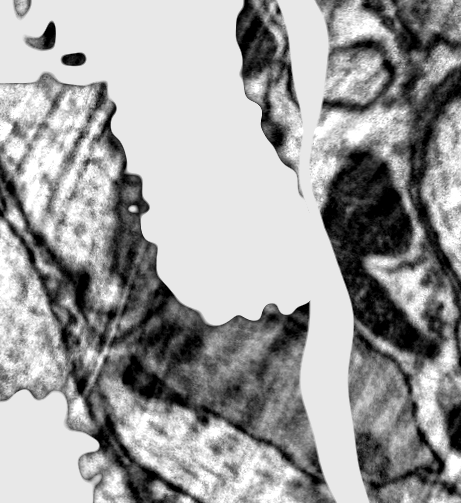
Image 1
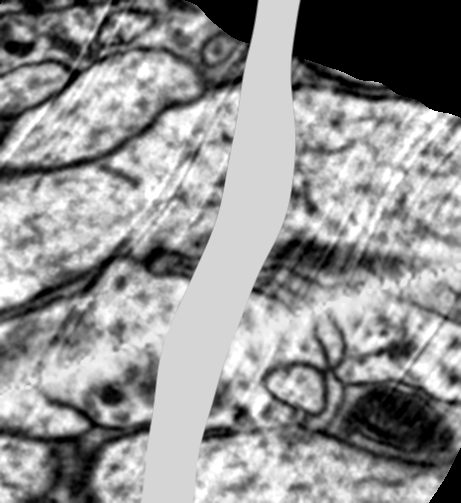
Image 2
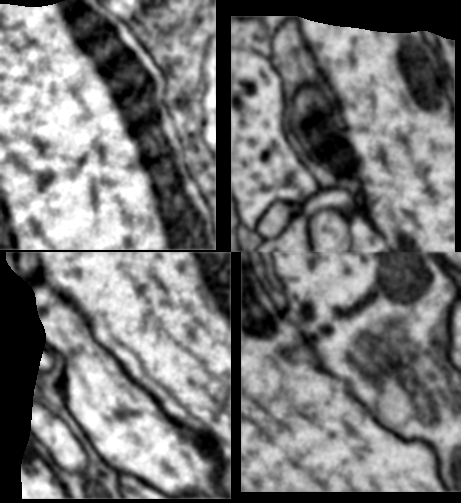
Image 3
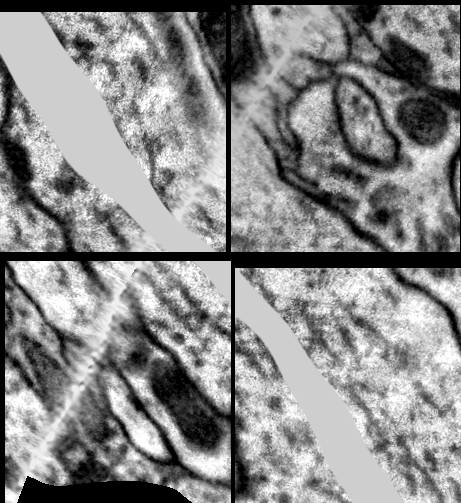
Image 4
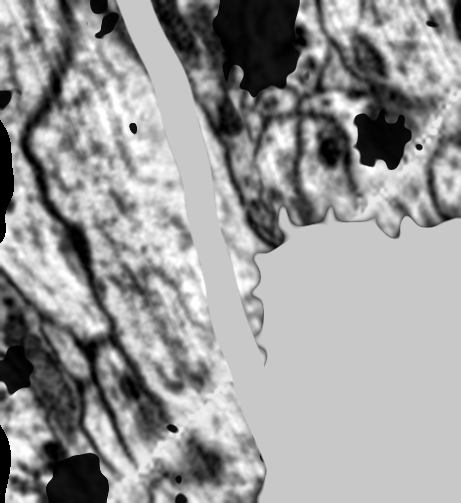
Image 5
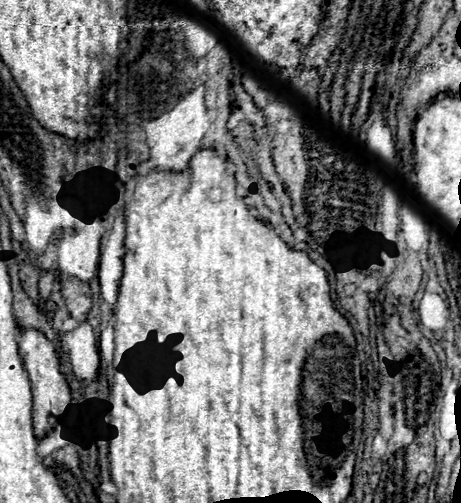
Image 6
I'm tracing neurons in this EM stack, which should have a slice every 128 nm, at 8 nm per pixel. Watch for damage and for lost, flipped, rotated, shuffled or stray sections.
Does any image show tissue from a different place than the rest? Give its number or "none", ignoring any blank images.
6

